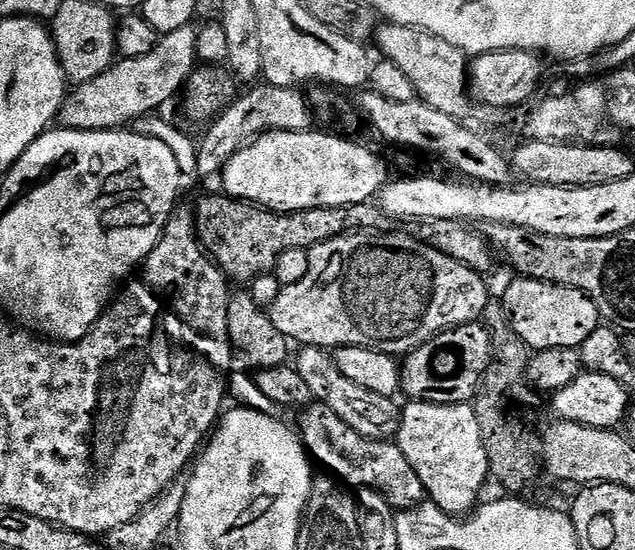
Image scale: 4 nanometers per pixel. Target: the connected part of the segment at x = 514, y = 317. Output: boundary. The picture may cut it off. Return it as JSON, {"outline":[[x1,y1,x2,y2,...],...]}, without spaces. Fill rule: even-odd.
{"outline":[[513,277,513,282,504,290,502,305,508,311,508,319,512,321,514,332,522,336,522,340,533,351,548,349,570,349,575,350,601,325,602,319,598,308,582,292,574,288,566,288,558,284,550,284,533,278]]}

